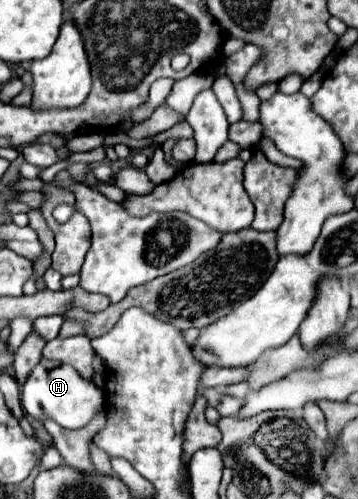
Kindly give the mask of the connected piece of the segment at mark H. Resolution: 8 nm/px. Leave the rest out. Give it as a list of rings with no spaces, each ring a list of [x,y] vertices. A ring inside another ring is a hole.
[[[41,358],[41,362],[31,370],[23,384],[21,406],[27,416],[35,418],[37,422],[45,422],[47,418],[51,418],[63,428],[83,428],[101,410],[103,390],[93,384],[87,384],[87,380],[83,380],[79,372],[75,372],[75,368],[71,368],[69,364]]]

